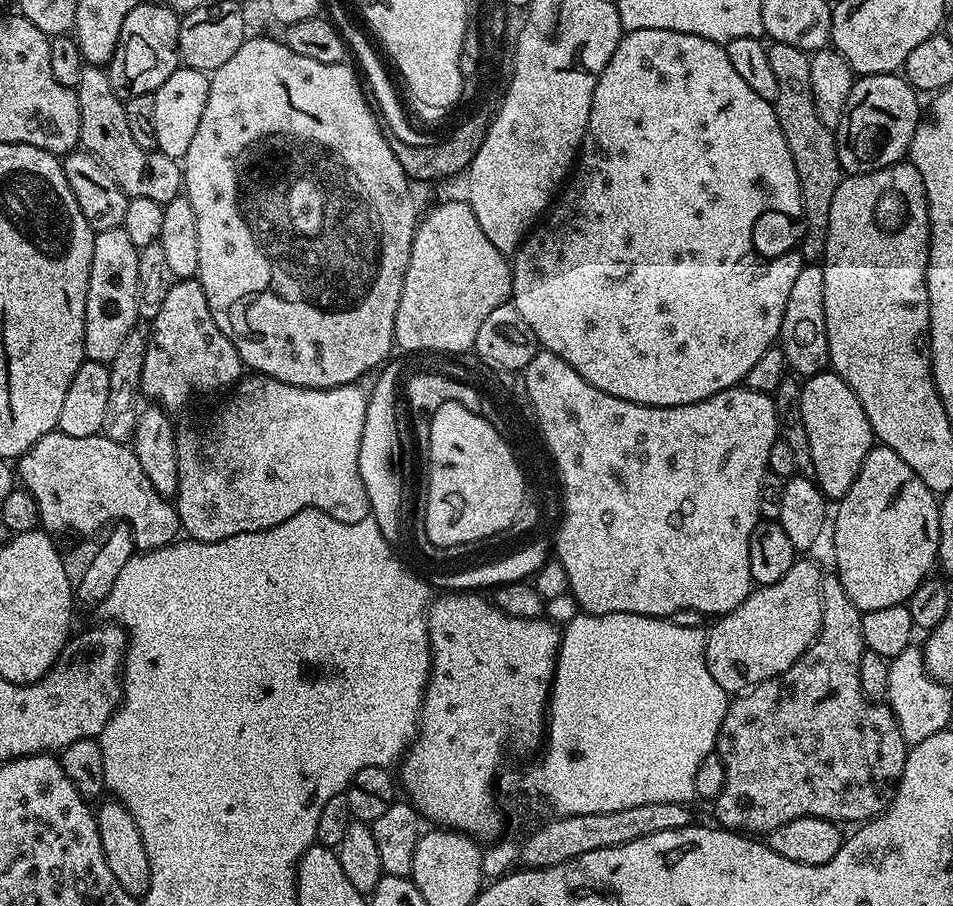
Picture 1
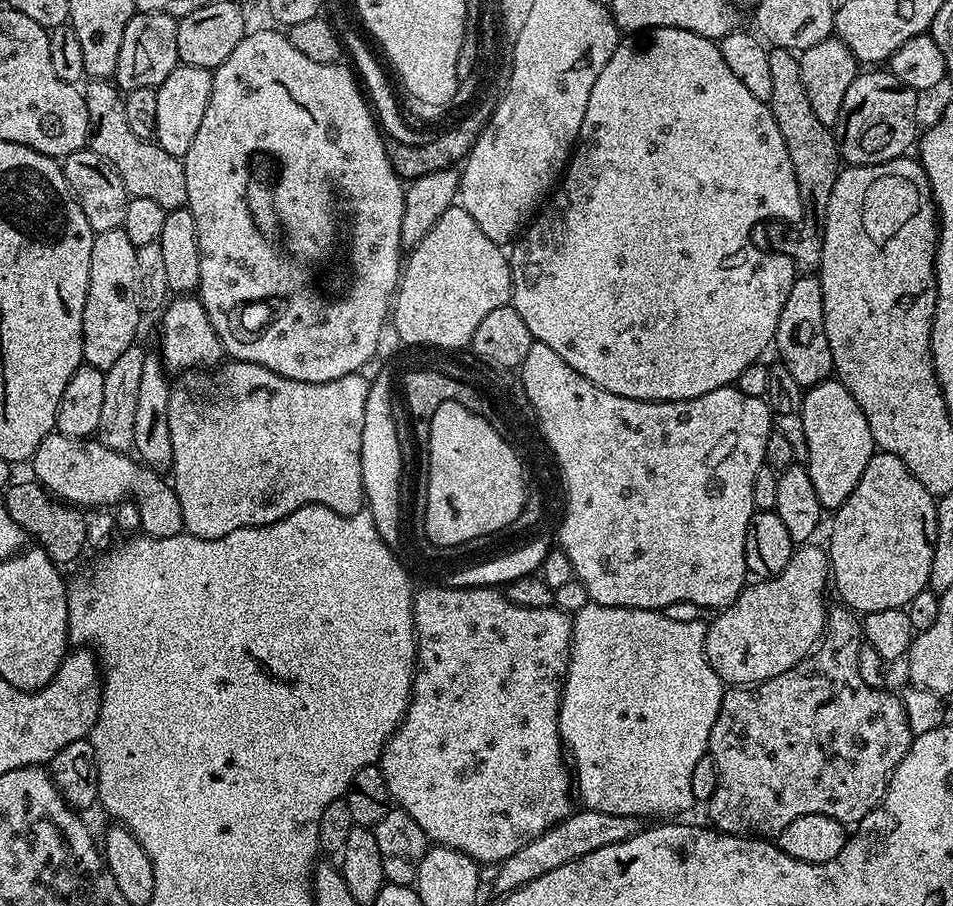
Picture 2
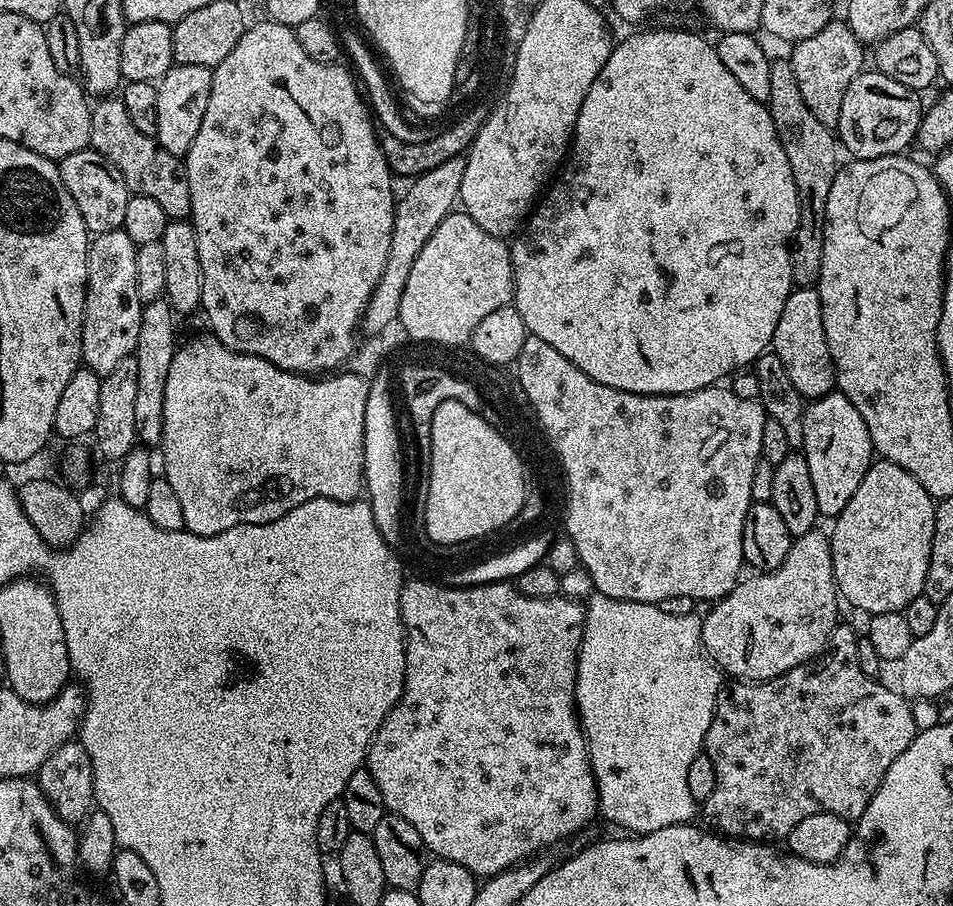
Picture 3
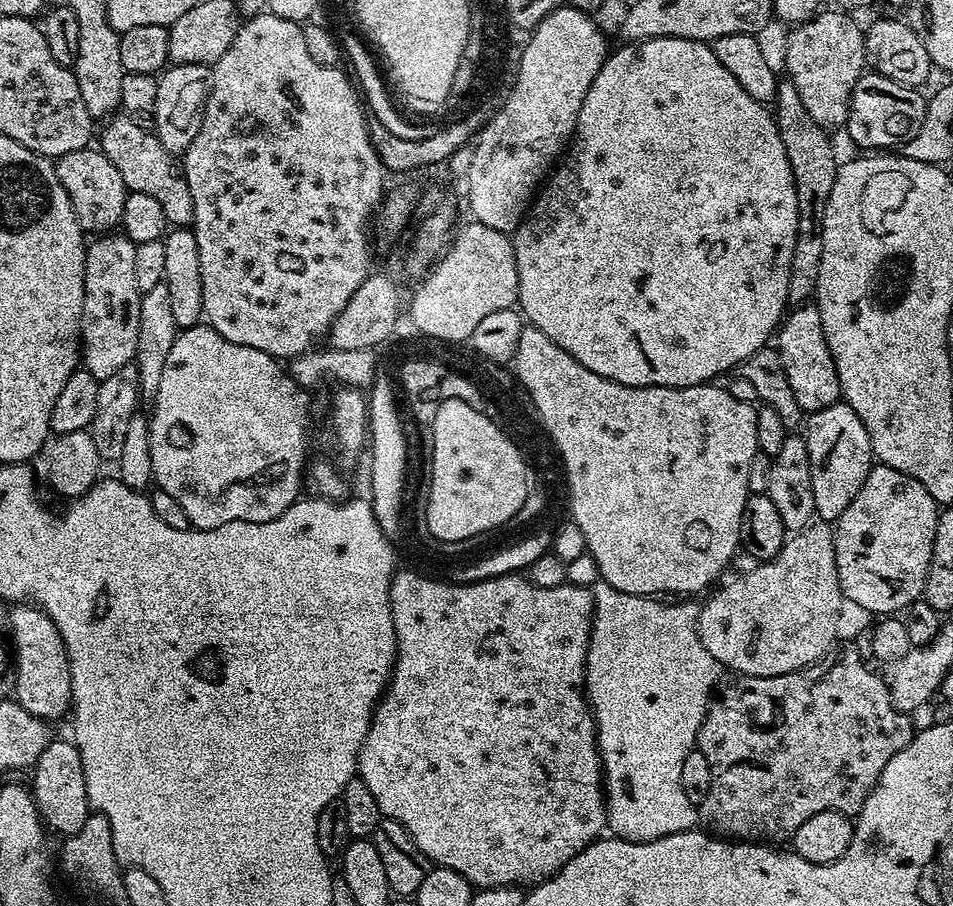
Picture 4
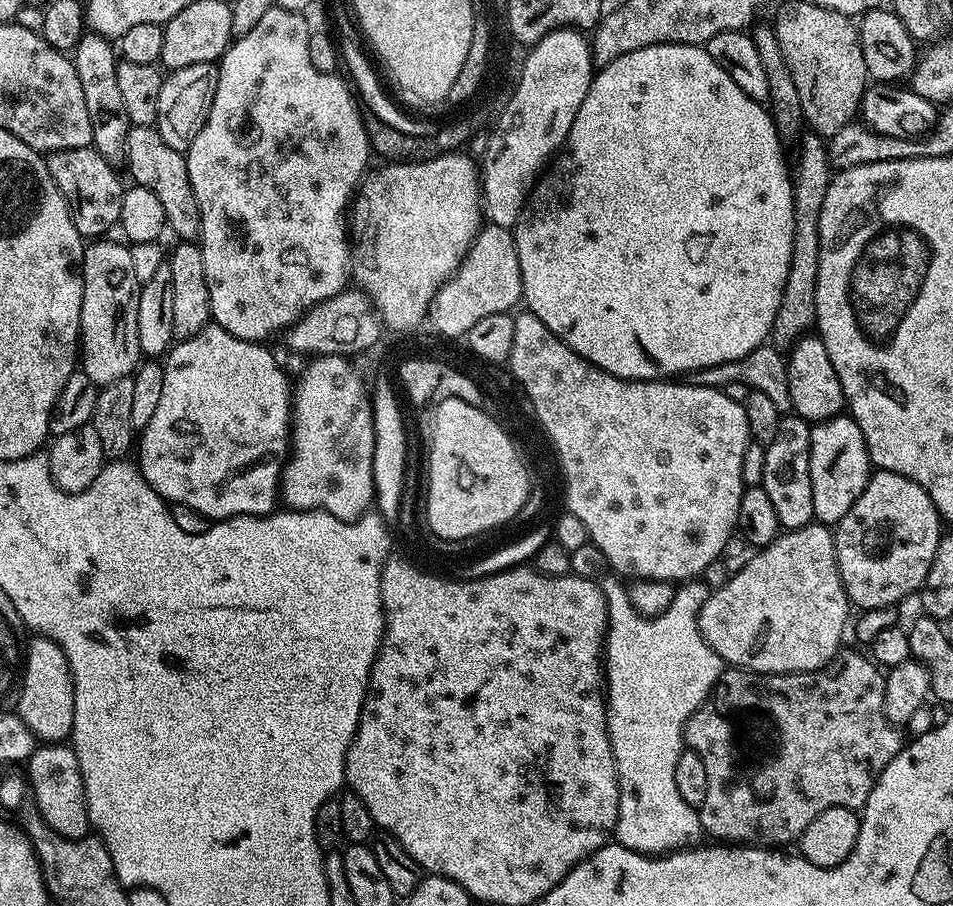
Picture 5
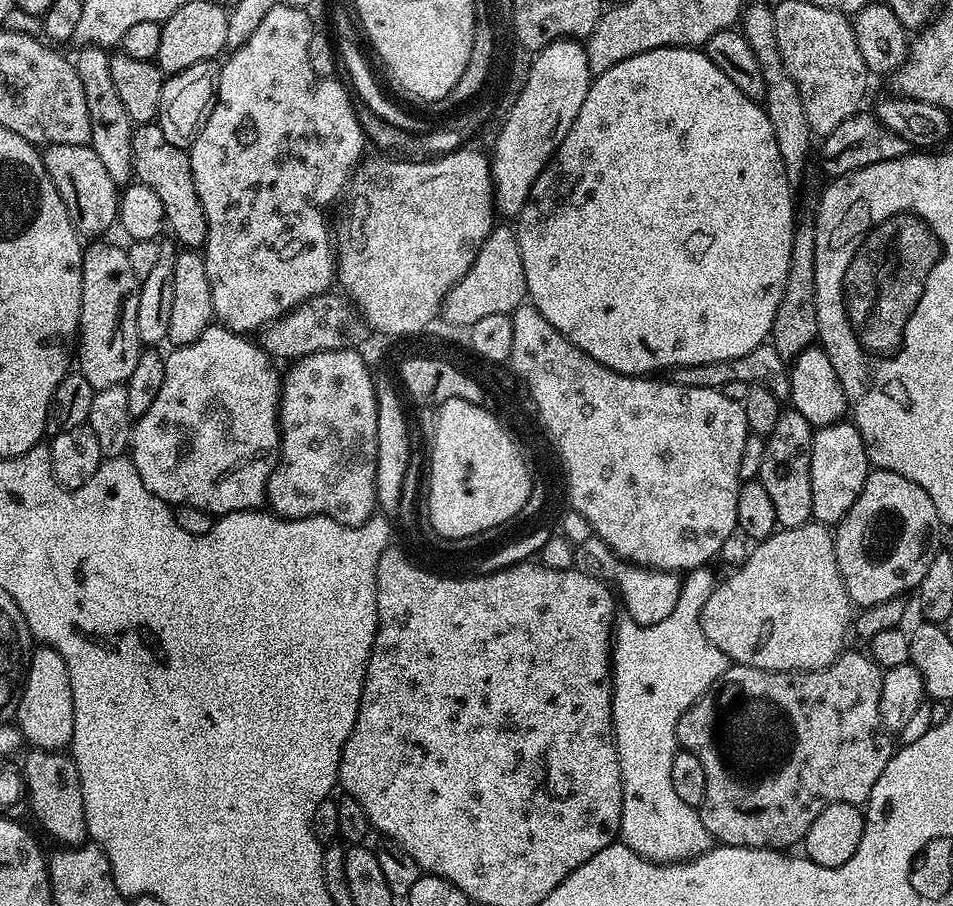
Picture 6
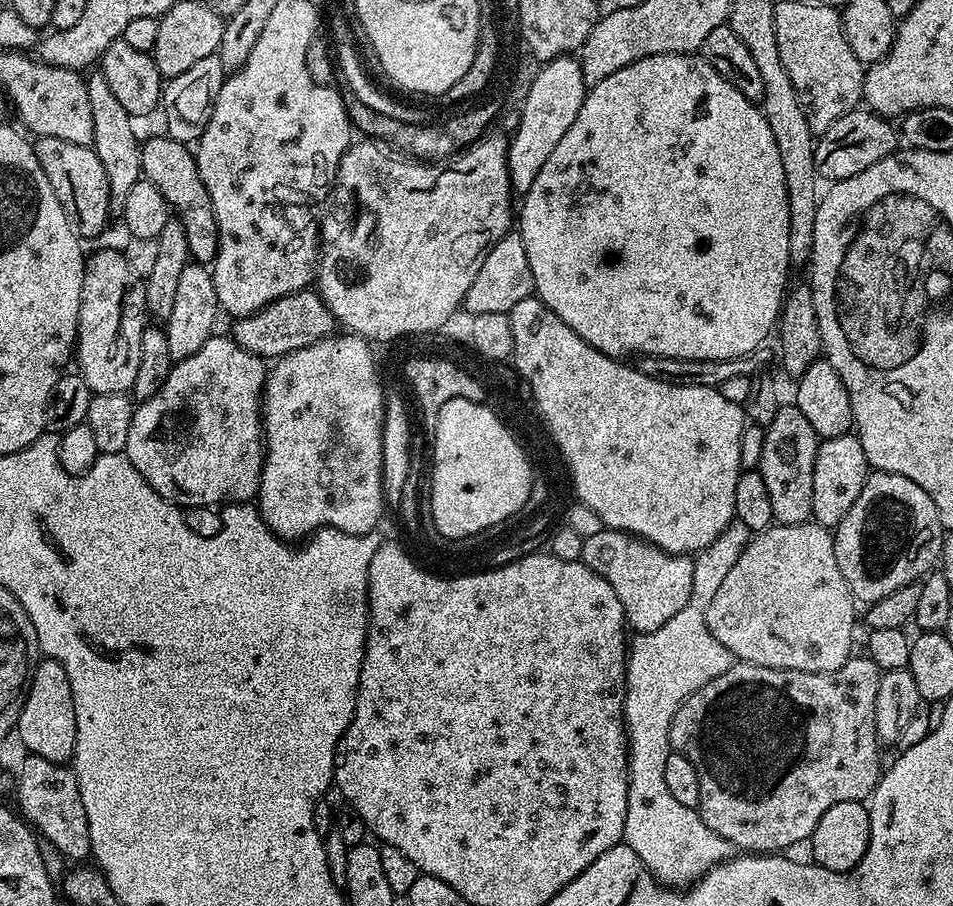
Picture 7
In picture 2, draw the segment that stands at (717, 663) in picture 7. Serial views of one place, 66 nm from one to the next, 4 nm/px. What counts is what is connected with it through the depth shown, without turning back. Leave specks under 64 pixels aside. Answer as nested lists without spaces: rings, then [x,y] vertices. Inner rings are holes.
[[[589,602],[572,616],[572,645],[568,659],[568,673],[564,679],[564,693],[560,699],[560,739],[564,741],[571,767],[574,769],[574,788],[584,799],[584,808],[593,808],[602,814],[622,814],[623,816],[660,816],[656,818],[676,818],[694,804],[690,790],[690,773],[698,758],[708,752],[710,730],[718,718],[718,710],[722,706],[722,698],[726,685],[712,669],[704,653],[704,643],[708,633],[708,624],[700,620],[675,620],[663,611],[651,608],[619,608],[618,606],[602,606]]]

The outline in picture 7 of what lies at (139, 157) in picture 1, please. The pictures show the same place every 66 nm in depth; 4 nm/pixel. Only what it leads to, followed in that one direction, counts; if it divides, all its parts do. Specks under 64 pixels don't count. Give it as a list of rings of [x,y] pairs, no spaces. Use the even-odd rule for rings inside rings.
[[[160,134],[160,136],[150,137],[148,141],[145,139],[140,145],[140,153],[143,179],[149,180],[151,184],[158,186],[158,190],[162,190],[162,198],[166,198],[175,219],[180,220],[186,230],[189,257],[195,263],[211,265],[216,259],[218,250],[218,230],[210,194],[206,194],[206,186],[198,174],[193,149],[187,144],[171,140],[166,134]]]

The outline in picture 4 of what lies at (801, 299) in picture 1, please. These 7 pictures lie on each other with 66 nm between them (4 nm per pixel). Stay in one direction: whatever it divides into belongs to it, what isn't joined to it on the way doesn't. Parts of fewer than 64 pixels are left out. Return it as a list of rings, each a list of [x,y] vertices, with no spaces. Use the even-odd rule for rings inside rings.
[[[805,302],[793,307],[783,317],[774,344],[780,353],[780,361],[784,363],[786,382],[790,382],[790,390],[794,390],[794,398],[798,401],[801,413],[811,414],[826,410],[826,406],[841,403],[838,370],[834,370],[834,358],[830,354],[830,346],[826,346],[822,318],[815,303]]]

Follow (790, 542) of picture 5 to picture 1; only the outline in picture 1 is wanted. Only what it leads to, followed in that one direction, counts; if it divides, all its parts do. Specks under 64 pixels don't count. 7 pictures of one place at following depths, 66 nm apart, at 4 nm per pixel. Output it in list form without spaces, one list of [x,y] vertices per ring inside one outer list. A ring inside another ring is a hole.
[[[797,559],[773,584],[753,587],[743,602],[706,632],[704,657],[710,678],[729,694],[740,694],[763,680],[781,676],[816,641],[822,626],[820,578],[822,569],[812,560]]]

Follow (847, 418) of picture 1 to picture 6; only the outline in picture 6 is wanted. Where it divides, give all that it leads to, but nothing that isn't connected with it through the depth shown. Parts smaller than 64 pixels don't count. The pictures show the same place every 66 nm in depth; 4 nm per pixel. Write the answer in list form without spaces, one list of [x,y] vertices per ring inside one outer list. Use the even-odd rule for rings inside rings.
[[[851,422],[831,424],[815,429],[812,433],[810,454],[810,498],[812,520],[825,526],[835,526],[854,506],[870,471],[868,455],[860,437],[860,431]]]

